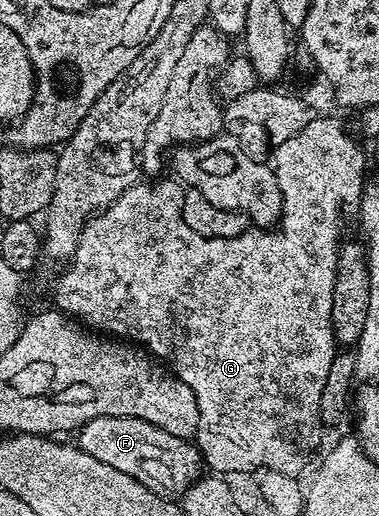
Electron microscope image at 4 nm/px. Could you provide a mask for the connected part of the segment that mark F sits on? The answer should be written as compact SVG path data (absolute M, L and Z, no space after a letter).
M142 418L90 419L81 425L75 437L75 444L86 455L94 455L94 459L114 467L114 471L122 471L135 481L145 481L168 495L183 494L185 489L189 489L202 476L200 450L191 440L175 437L161 426L155 426Z

